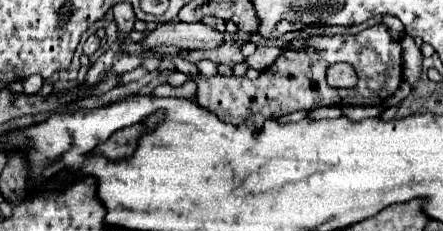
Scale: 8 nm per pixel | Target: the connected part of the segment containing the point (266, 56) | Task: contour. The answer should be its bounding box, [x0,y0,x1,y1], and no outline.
[246,46,280,70]

